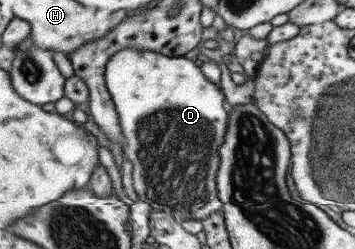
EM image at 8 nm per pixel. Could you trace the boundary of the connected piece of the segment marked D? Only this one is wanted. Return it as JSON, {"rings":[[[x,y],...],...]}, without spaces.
{"rings":[[[123,48],[119,52],[113,52],[109,56],[104,66],[104,78],[103,83],[106,86],[109,95],[111,95],[111,101],[115,105],[115,111],[117,111],[117,117],[119,117],[119,127],[122,131],[122,140],[125,141],[125,146],[122,148],[123,159],[129,159],[132,165],[132,186],[137,200],[145,202],[150,209],[157,209],[163,211],[169,211],[177,222],[182,220],[203,220],[205,217],[209,217],[212,213],[220,211],[222,203],[218,200],[217,189],[215,189],[217,170],[220,166],[220,159],[218,149],[224,142],[224,137],[227,131],[227,110],[223,108],[223,102],[225,102],[221,89],[217,88],[215,83],[211,83],[201,73],[200,66],[195,65],[192,60],[185,57],[170,57],[163,56],[161,54],[155,54],[151,50],[133,50],[133,48]]]}

